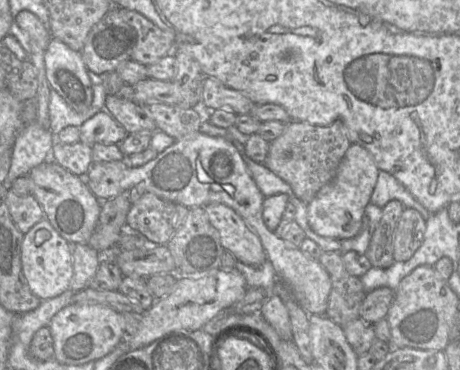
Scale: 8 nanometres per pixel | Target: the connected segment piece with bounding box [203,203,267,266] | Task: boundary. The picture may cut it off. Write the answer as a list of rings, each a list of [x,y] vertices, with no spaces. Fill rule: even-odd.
[[[217,203],[203,208],[211,225],[219,234],[221,245],[239,262],[259,266],[267,260],[267,254],[258,235],[232,208]]]

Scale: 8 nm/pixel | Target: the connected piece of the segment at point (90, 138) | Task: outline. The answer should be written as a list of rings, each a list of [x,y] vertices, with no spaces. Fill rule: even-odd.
[[[102,110],[79,127],[80,142],[93,146],[96,143],[119,144],[128,134],[110,113]]]

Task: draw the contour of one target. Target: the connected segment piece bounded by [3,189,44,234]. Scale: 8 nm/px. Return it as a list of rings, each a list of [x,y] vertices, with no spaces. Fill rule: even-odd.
[[[9,189],[3,196],[3,202],[16,227],[24,234],[44,219],[43,209],[33,195],[18,195]]]

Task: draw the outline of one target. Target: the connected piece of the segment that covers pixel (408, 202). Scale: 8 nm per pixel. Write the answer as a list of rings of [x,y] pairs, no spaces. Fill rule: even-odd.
[[[379,171],[370,203],[382,208],[391,200],[398,200],[405,208],[417,210],[426,221],[431,214],[395,177],[386,171]]]

